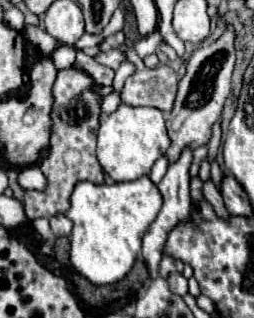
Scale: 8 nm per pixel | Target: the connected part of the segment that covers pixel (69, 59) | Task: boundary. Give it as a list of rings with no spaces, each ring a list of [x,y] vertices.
[[[62,47],[50,59],[54,61],[56,69],[66,69],[66,67],[70,67],[70,65],[76,63],[76,51],[72,47]]]

